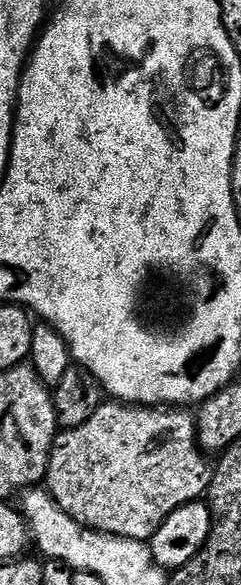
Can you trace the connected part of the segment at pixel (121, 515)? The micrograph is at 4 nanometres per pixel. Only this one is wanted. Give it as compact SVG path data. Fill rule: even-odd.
M102 403L82 427L63 430L54 445L48 459L48 493L78 523L115 537L151 542L158 527L175 509L201 500L212 486L213 462L200 448L195 416L184 407Z

